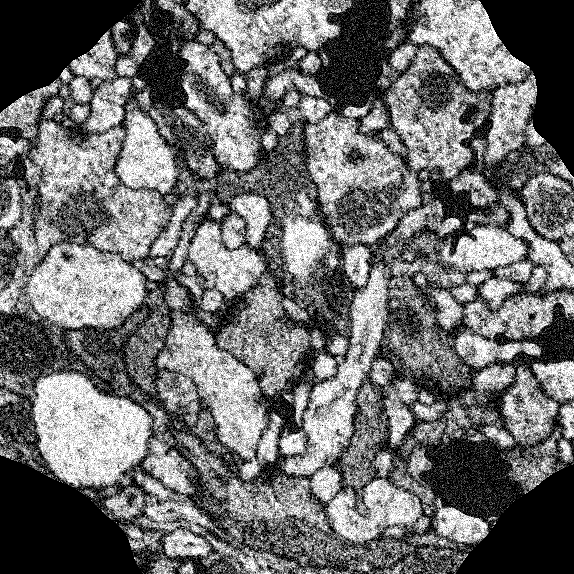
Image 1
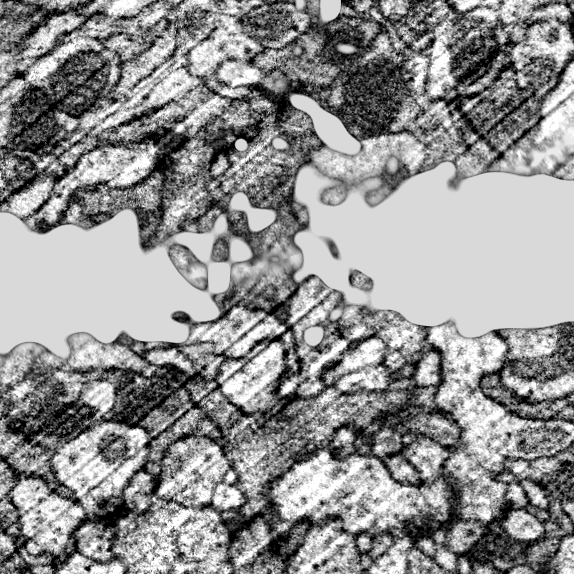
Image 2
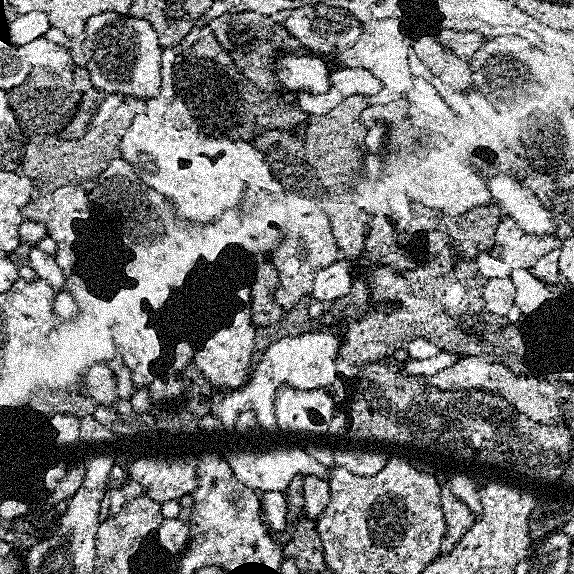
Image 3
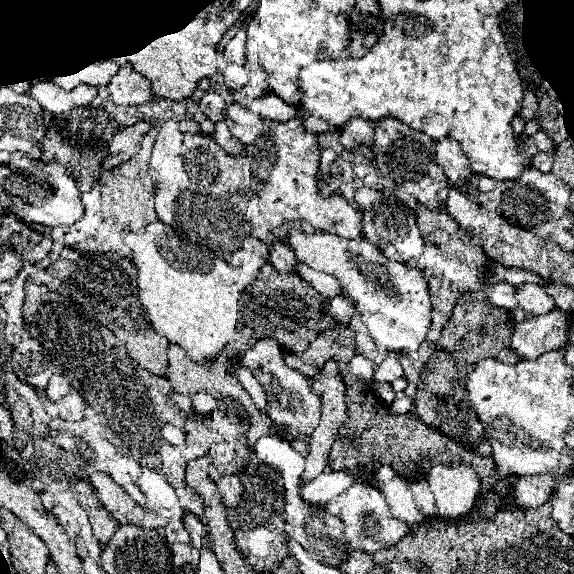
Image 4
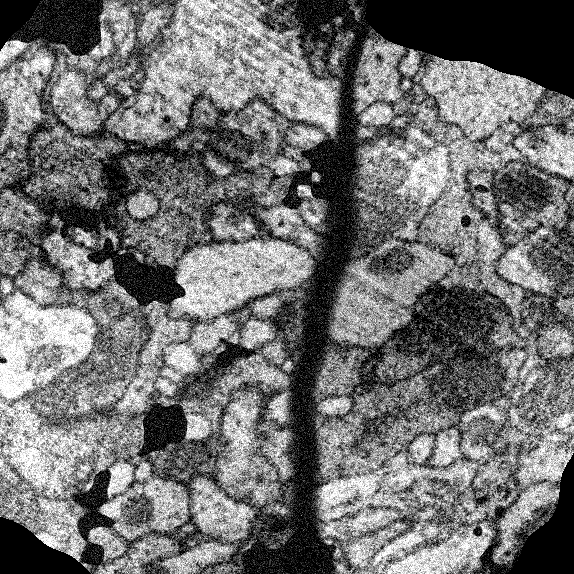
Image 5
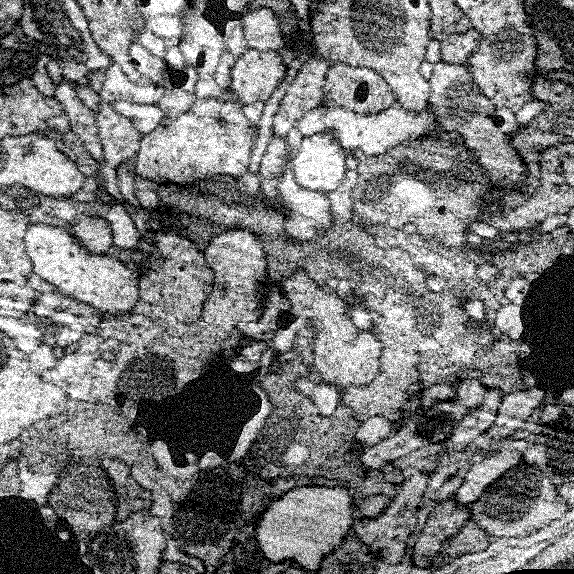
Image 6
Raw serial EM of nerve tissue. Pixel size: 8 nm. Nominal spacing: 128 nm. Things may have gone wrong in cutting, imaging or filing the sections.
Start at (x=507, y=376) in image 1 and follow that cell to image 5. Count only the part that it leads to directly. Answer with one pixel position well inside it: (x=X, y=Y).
(x=3, y=236)

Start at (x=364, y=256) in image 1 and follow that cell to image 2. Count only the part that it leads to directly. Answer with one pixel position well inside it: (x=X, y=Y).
(x=375, y=378)

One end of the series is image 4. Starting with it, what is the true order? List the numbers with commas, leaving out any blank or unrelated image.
4, 5, 2, 3, 6, 1

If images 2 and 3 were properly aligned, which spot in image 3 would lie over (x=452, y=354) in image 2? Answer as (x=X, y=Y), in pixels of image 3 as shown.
(x=95, y=379)

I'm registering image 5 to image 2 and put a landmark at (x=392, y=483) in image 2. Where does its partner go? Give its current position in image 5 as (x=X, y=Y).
(x=188, y=97)

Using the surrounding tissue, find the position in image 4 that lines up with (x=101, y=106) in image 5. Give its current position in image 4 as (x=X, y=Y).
(x=537, y=162)

